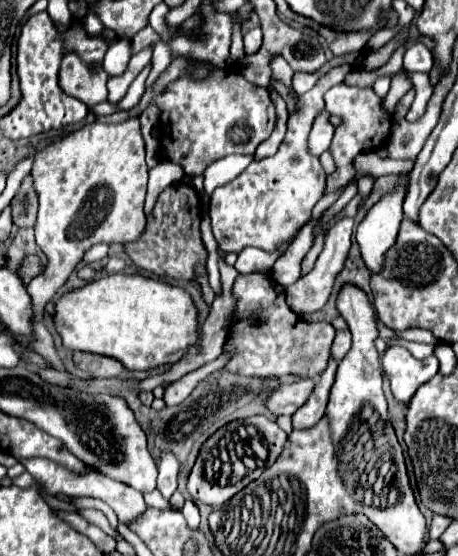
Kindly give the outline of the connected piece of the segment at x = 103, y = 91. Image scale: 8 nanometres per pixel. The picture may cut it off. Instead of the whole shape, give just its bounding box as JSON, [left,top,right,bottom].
[59,54,109,108]

